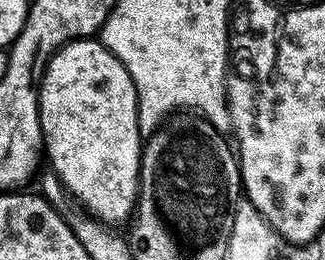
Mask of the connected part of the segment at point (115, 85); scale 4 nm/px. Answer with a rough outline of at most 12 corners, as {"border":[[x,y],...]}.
{"border":[[95,37],[47,60],[50,170],[91,218],[137,206],[139,98]]}

